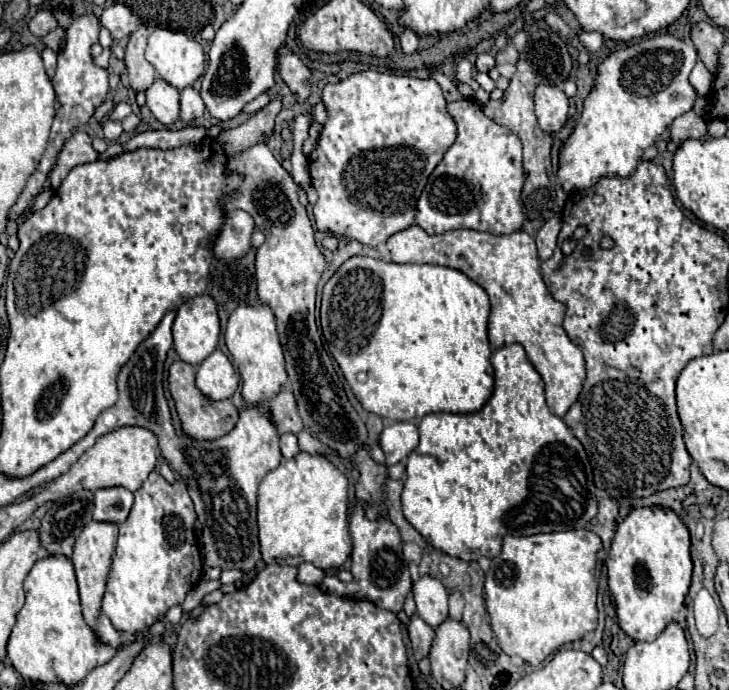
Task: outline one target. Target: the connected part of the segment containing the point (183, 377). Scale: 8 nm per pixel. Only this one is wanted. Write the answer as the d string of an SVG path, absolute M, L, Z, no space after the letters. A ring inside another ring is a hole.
M174 361L170 365L170 379L168 379L170 393L172 393L172 399L176 403L176 411L178 411L184 435L188 435L190 439L196 439L196 441L220 439L220 437L228 435L234 429L238 409L232 405L230 399L212 401L212 399L204 397L200 393L200 389L196 387L196 383L194 383L194 371L196 369L190 363L184 363L184 361Z

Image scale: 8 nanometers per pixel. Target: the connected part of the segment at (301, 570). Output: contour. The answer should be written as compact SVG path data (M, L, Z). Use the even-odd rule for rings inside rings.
M300 563L298 567L298 573L296 573L296 579L298 583L306 583L306 585L320 585L322 579L324 579L324 571L314 567L312 563Z

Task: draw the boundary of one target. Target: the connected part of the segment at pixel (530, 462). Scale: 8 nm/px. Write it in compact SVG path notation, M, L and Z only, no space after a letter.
M514 343L506 345L492 355L492 367L494 367L494 393L490 401L476 413L468 415L452 415L452 413L430 413L426 415L418 425L419 444L408 457L406 465L406 481L402 491L402 509L406 519L414 525L414 529L438 551L458 557L466 563L478 561L480 557L497 557L502 550L502 538L504 535L538 535L538 533L554 533L554 531L570 531L570 529L588 529L590 521L598 513L598 495L592 481L592 467L586 457L586 451L582 443L572 435L568 425L558 417L552 415L546 401L544 401L544 383L542 377L536 373L532 363L526 359L524 347Z

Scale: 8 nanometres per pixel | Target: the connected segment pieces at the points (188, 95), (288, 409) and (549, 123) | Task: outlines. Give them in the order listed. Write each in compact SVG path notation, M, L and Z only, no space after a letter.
M192 87L180 91L180 119L186 123L192 123L194 119L200 119L204 115L206 107L200 97L200 93Z
M282 389L272 401L268 401L268 409L272 409L272 419L276 421L280 433L300 433L304 429L294 393L290 389Z
M540 85L534 95L536 117L542 131L556 135L568 119L568 97L552 85Z

